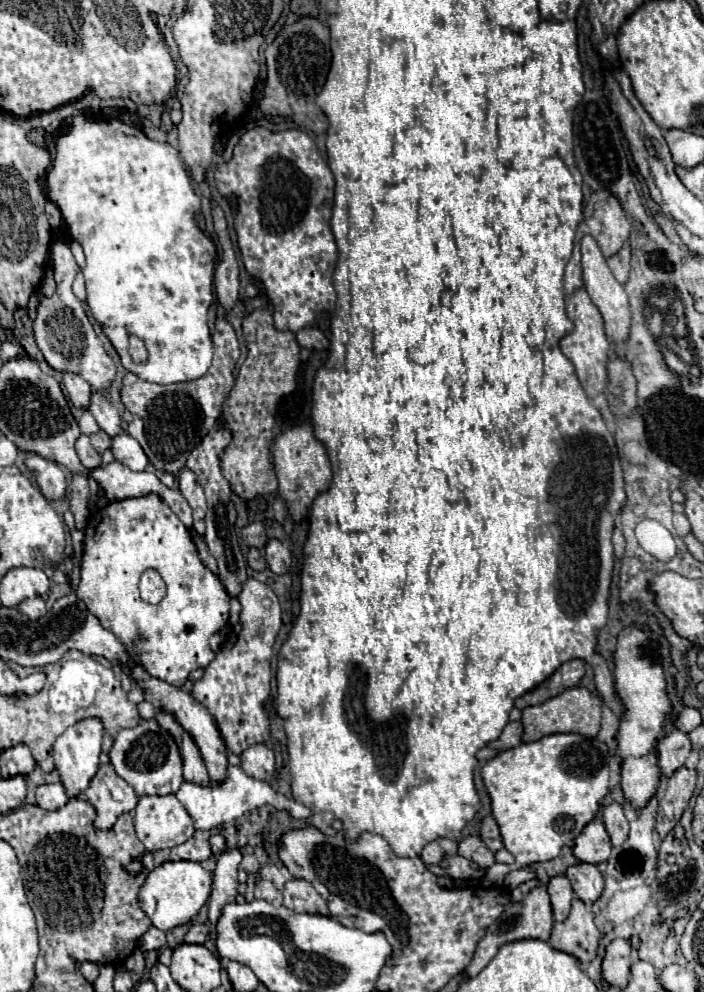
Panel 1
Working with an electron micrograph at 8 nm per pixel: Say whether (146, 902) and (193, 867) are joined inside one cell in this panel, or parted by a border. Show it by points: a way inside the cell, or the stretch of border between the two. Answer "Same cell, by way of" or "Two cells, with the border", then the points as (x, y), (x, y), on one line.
Same cell, by way of (148, 895), (180, 867)

